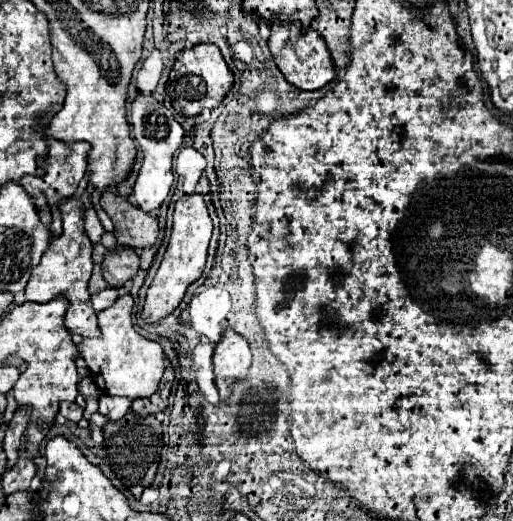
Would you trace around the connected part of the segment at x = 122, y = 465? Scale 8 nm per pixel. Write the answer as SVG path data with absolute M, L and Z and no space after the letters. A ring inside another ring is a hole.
M131 410L119 418L119 420L107 420L107 424L103 426L103 450L105 450L105 458L111 464L111 470L115 472L115 476L131 490L131 494L135 498L141 496L143 488L153 484L155 478L155 470L159 464L159 452L161 452L161 438L163 438L163 424L149 414L147 418L139 418L137 414L131 414Z

